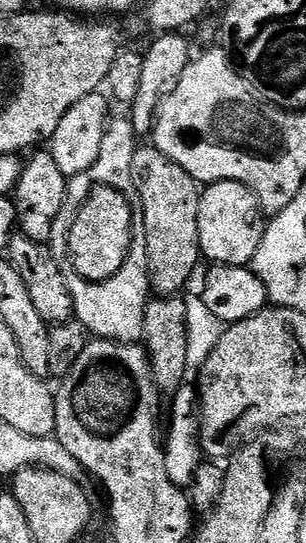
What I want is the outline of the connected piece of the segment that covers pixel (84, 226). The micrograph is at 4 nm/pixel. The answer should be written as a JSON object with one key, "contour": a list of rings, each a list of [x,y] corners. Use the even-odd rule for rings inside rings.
{"contour":[[[108,188],[96,190],[82,208],[70,235],[73,265],[76,266],[78,275],[108,279],[129,250],[134,232],[135,222],[129,218],[127,203],[121,200],[121,196]]]}

